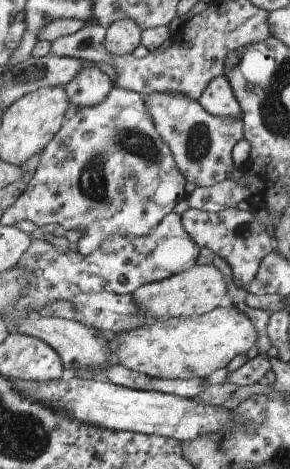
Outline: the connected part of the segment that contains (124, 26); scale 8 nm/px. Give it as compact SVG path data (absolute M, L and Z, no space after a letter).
M133 19L117 21L108 27L107 53L115 57L131 55L142 44L142 32L141 26Z

